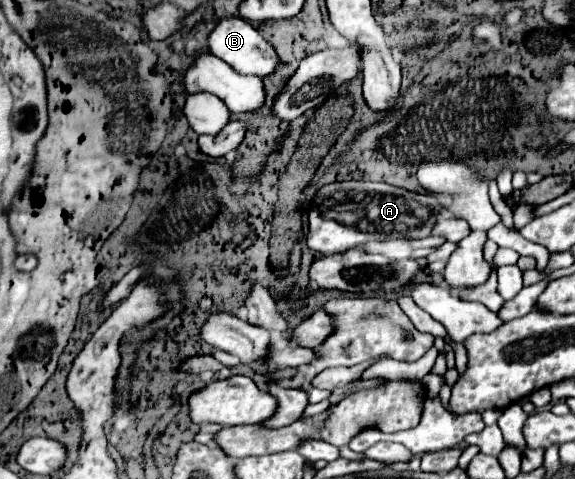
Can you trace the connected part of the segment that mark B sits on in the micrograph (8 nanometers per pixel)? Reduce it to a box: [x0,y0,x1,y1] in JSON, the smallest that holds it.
[208,17,278,77]

